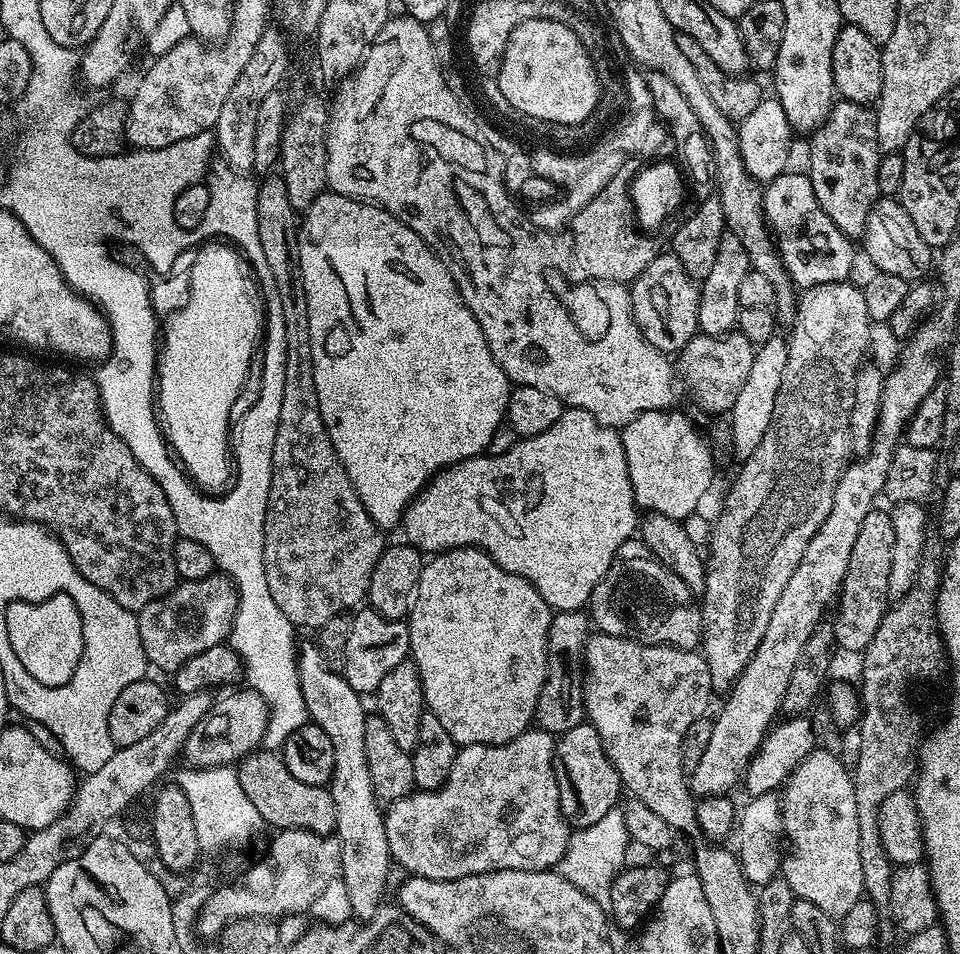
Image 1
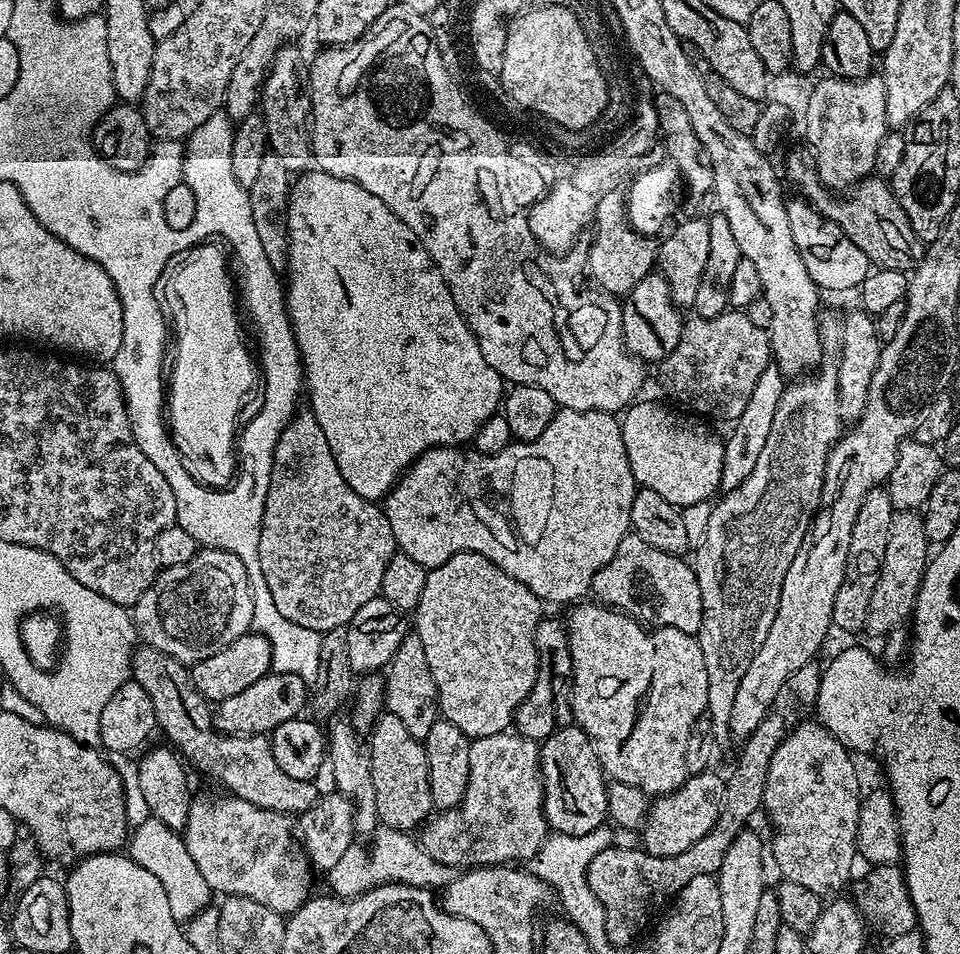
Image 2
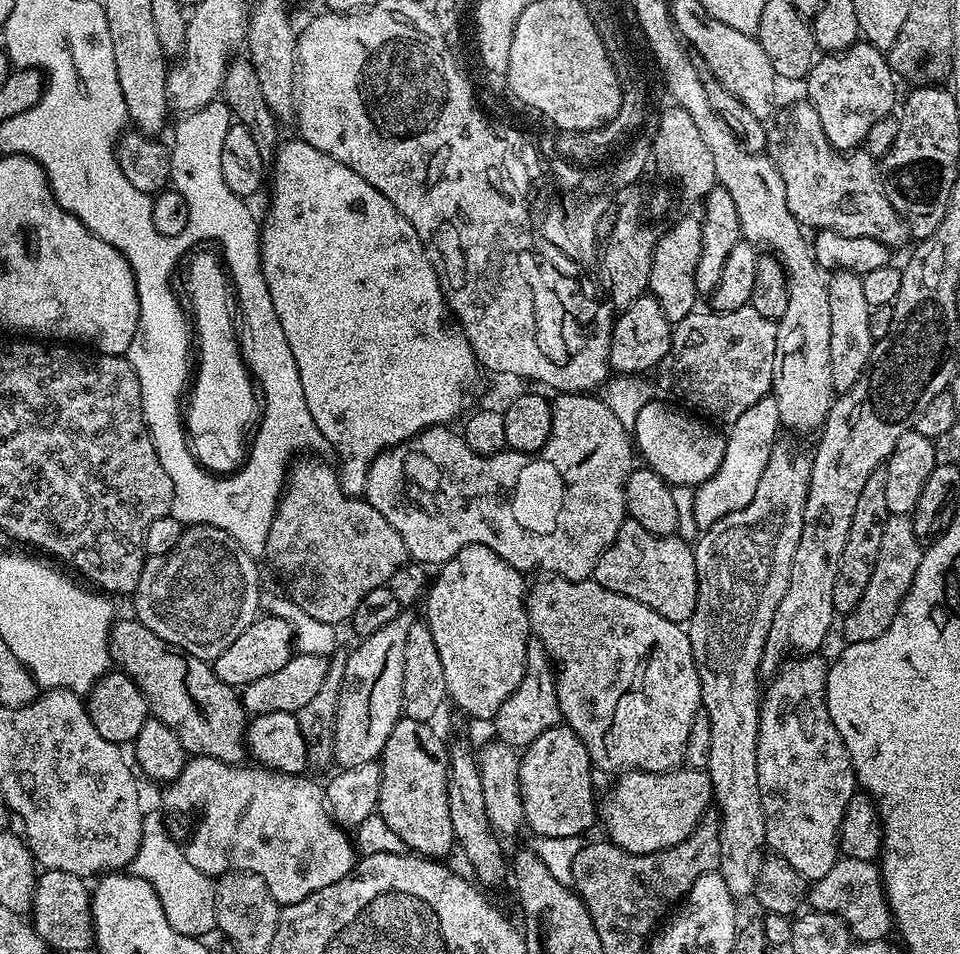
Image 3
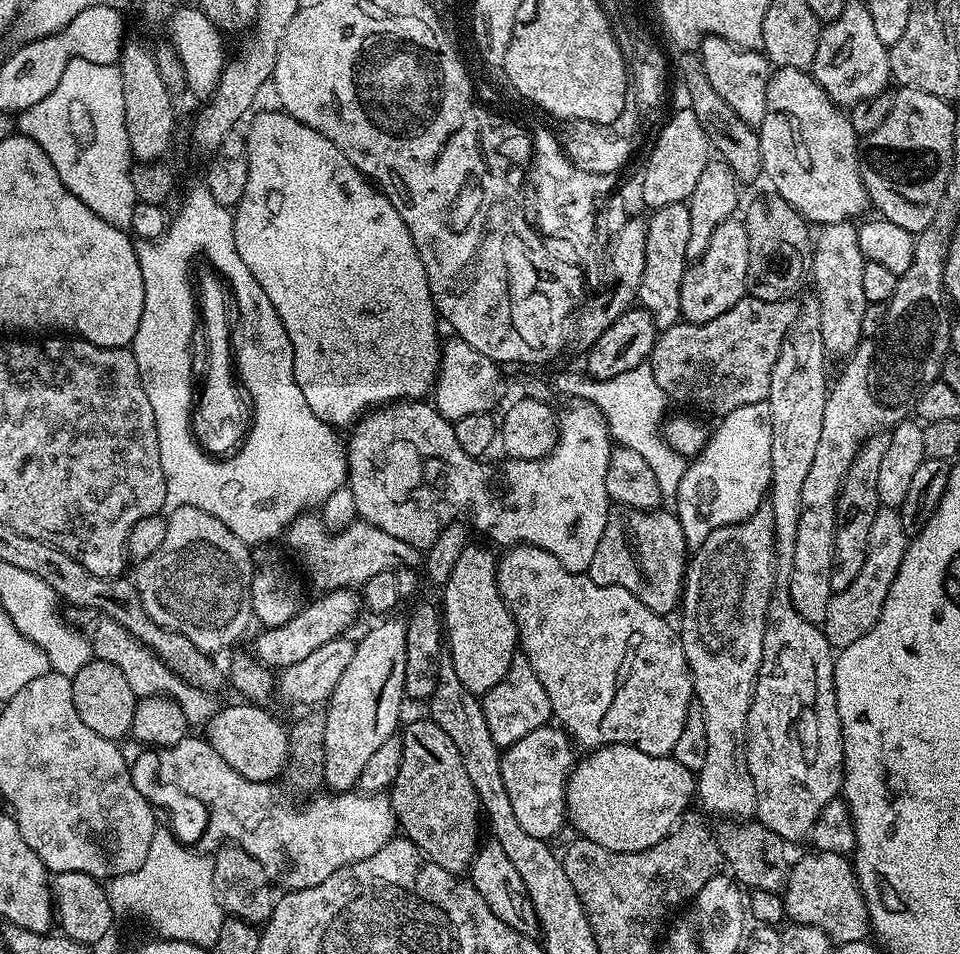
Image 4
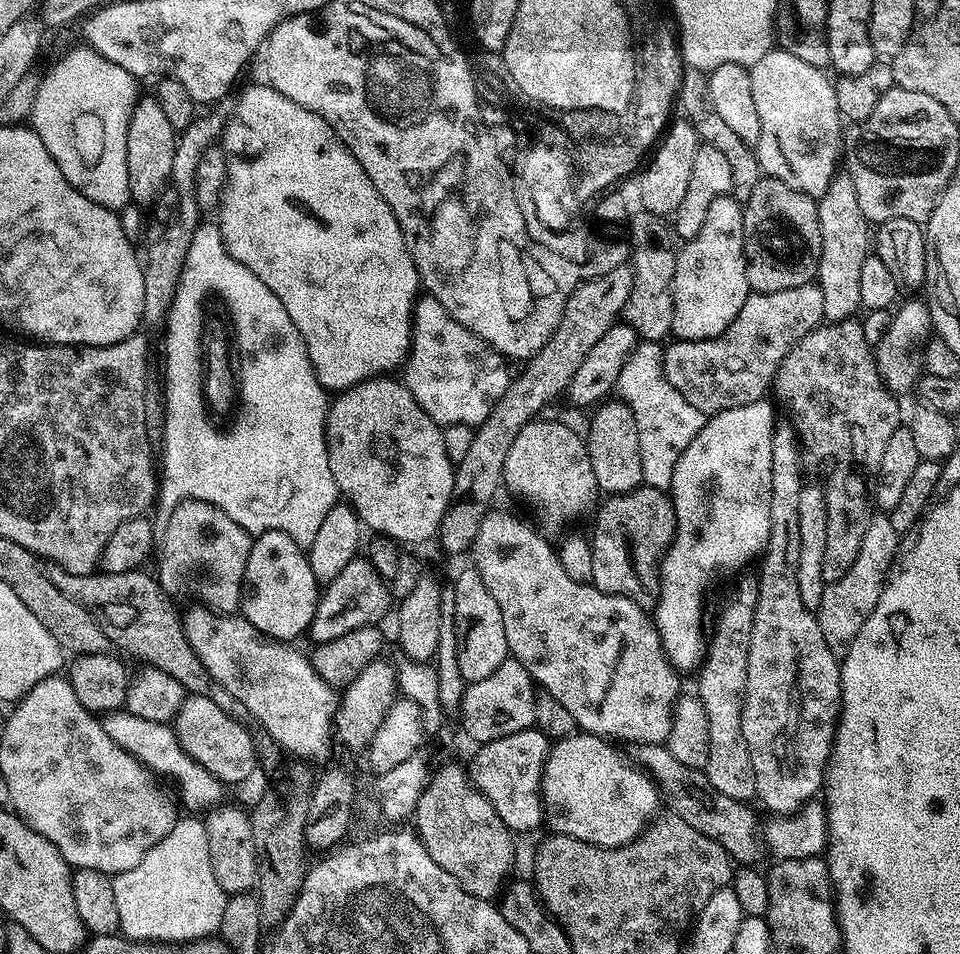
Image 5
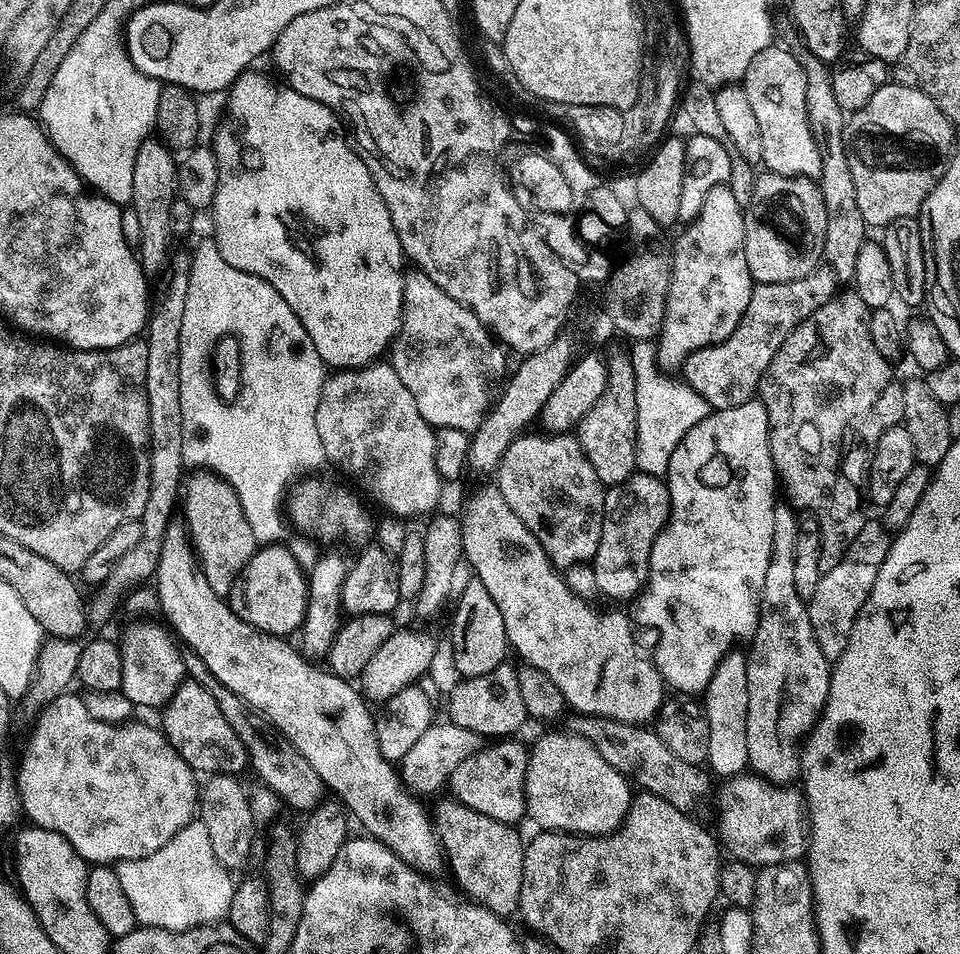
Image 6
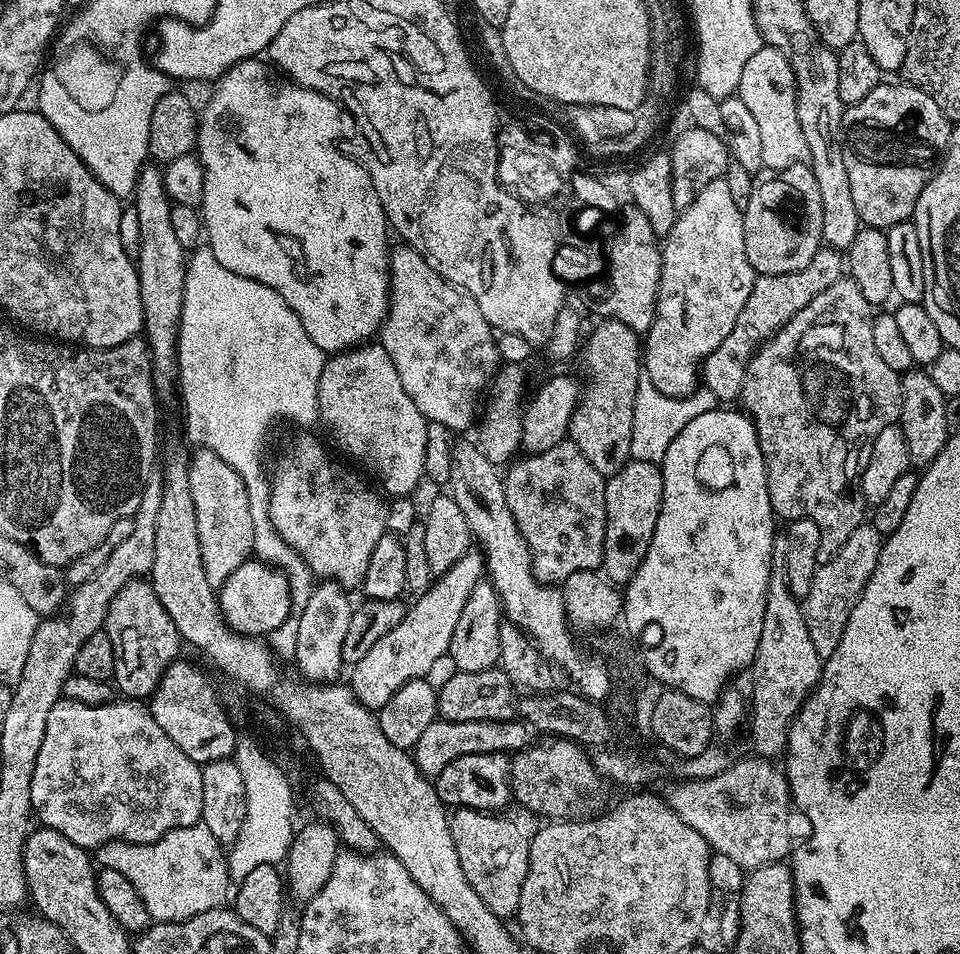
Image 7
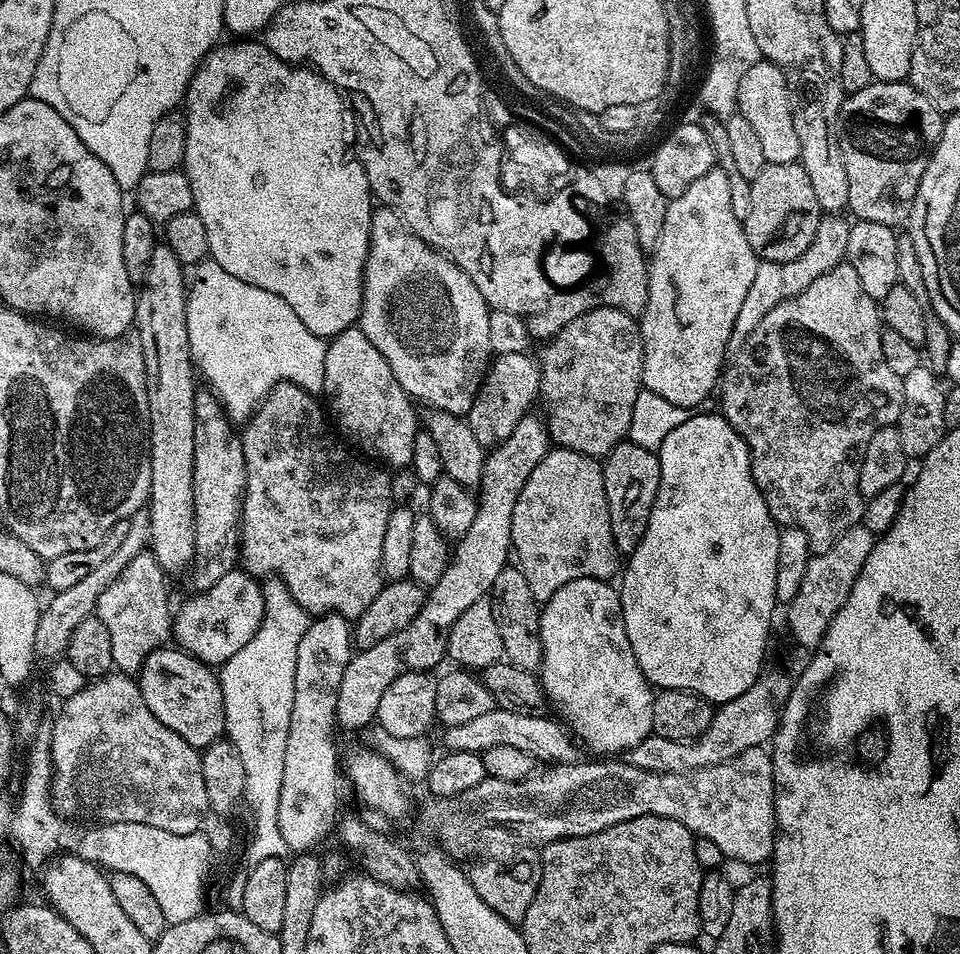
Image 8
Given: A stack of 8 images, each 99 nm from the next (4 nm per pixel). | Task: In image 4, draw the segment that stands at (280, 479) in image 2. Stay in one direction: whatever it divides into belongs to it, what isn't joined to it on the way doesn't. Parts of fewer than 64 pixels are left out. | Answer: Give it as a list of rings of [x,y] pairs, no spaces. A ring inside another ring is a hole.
[[[301,514],[288,525],[287,536],[289,546],[300,555],[309,578],[320,590],[355,589],[379,572],[391,572],[397,568],[419,569],[422,564],[421,549],[412,552],[417,545],[407,544],[402,538],[394,538],[394,534],[381,534],[376,524],[369,524],[359,518],[340,531],[329,531],[319,515]]]

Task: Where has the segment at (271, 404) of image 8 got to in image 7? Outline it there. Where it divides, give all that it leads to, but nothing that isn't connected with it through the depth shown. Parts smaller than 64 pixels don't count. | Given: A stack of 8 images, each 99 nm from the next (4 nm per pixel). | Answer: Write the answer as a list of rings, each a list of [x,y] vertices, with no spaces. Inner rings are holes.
[[[294,437],[277,458],[276,469],[273,472],[271,469],[272,492],[268,495],[268,513],[274,530],[307,562],[313,577],[321,581],[336,581],[345,590],[353,590],[363,585],[366,566],[370,566],[370,554],[374,554],[378,538],[388,532],[388,504],[385,497],[359,471],[351,472],[347,468],[349,465],[344,464],[332,460],[331,454],[314,437]]]

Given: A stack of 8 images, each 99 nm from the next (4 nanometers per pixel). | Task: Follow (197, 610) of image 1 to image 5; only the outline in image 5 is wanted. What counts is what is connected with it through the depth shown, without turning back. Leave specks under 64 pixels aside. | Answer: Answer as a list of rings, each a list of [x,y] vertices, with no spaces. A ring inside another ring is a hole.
[[[183,500],[181,504],[174,510],[174,514],[170,514],[168,520],[163,521],[162,535],[158,540],[158,556],[160,552],[160,572],[158,571],[158,579],[169,593],[172,592],[189,592],[194,599],[198,600],[204,608],[215,614],[232,614],[239,609],[240,599],[242,598],[242,590],[244,589],[244,575],[246,574],[246,558],[252,549],[253,537],[243,528],[238,526],[238,522],[234,522],[234,518],[230,518],[230,514],[226,514],[218,506],[214,506],[210,502],[202,502],[201,500]]]

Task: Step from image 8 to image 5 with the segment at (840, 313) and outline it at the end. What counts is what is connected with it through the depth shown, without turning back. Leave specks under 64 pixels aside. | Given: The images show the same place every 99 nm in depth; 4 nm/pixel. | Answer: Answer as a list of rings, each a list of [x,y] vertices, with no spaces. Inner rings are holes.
[[[853,318],[821,323],[820,327],[803,336],[794,345],[776,371],[775,391],[780,391],[788,399],[788,404],[796,415],[794,427],[797,433],[805,441],[820,440],[821,450],[829,452],[836,459],[824,490],[828,503],[826,551],[822,558],[822,578],[825,584],[838,582],[838,578],[845,576],[858,558],[862,537],[866,534],[866,526],[874,511],[874,504],[870,499],[870,480],[869,477],[868,480],[864,477],[864,468],[875,470],[879,466],[886,450],[886,442],[890,442],[890,434],[902,427],[900,404],[882,388],[880,372],[876,369],[875,362],[877,363],[864,337],[864,325],[859,319]]]

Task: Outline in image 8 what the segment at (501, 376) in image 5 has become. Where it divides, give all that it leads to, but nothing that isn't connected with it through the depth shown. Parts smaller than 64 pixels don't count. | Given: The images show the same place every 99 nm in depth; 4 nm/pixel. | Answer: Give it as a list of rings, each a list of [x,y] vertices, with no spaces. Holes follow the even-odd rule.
[[[380,206],[373,211],[370,222],[370,246],[364,267],[364,298],[360,307],[358,327],[364,331],[366,338],[370,338],[370,342],[374,342],[374,346],[378,346],[378,354],[382,354],[382,358],[386,358],[386,362],[390,362],[390,370],[394,370],[394,374],[398,378],[398,386],[402,386],[402,390],[406,390],[406,394],[412,397],[413,401],[419,402],[421,405],[423,405],[422,403],[428,404],[424,406],[429,409],[437,408],[446,410],[455,416],[467,417],[468,411],[474,404],[475,396],[480,390],[480,385],[484,381],[484,376],[489,370],[490,357],[493,355],[490,346],[489,311],[488,303],[482,298],[478,286],[474,286],[474,282],[470,282],[470,278],[453,260],[449,260],[444,253],[438,252],[426,242],[422,242],[422,238],[418,238],[409,228],[404,227],[402,218],[394,209]]]

